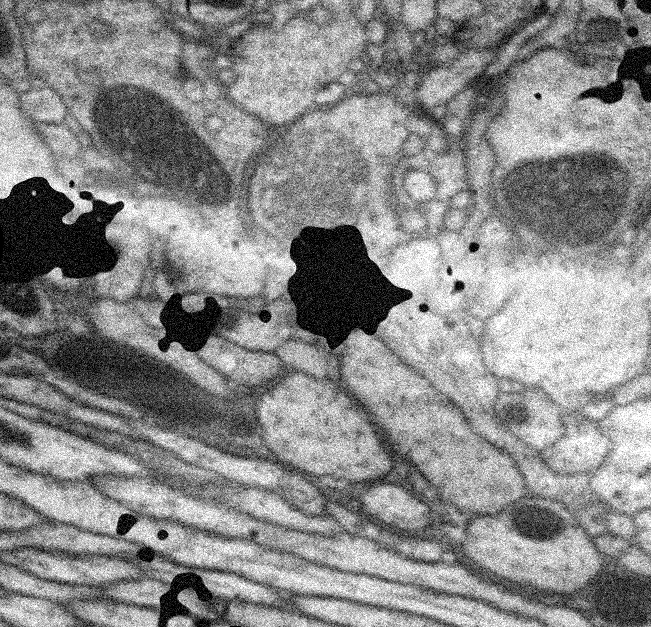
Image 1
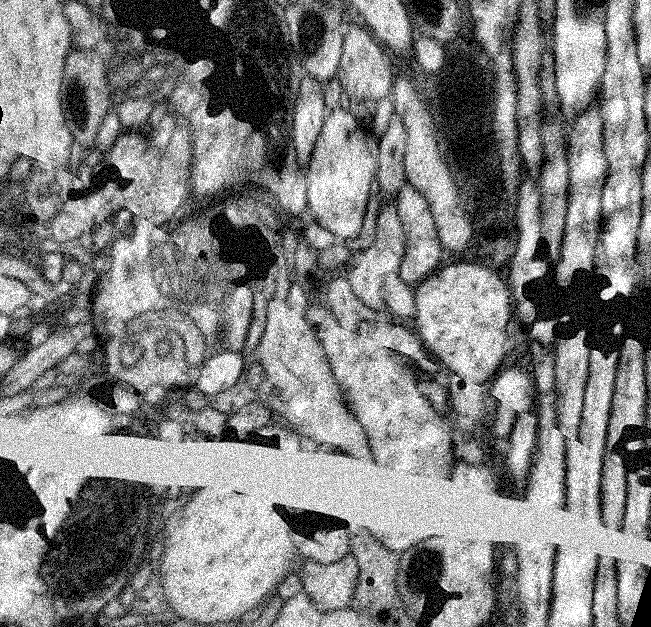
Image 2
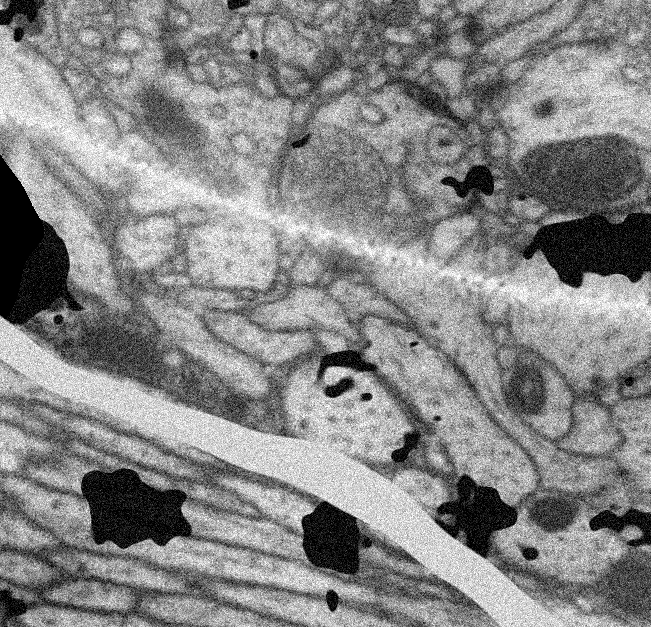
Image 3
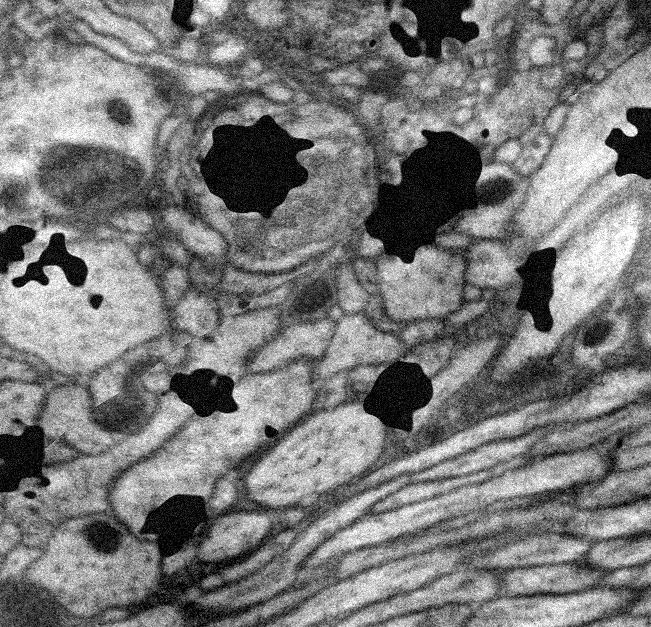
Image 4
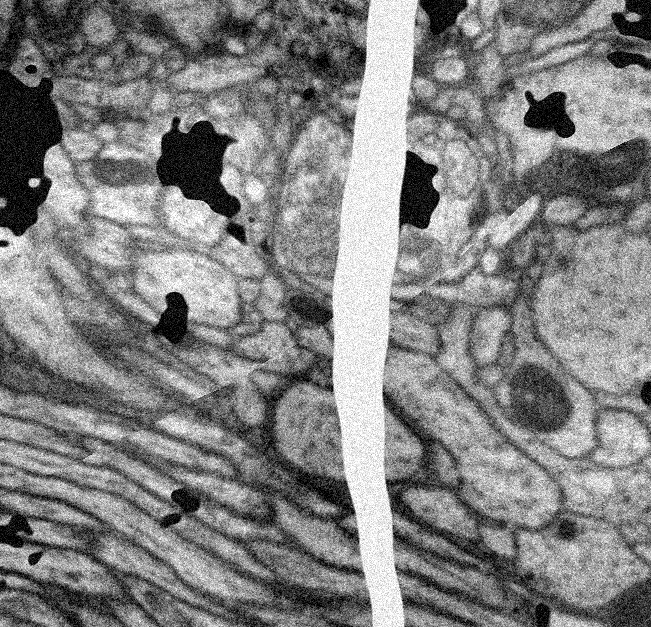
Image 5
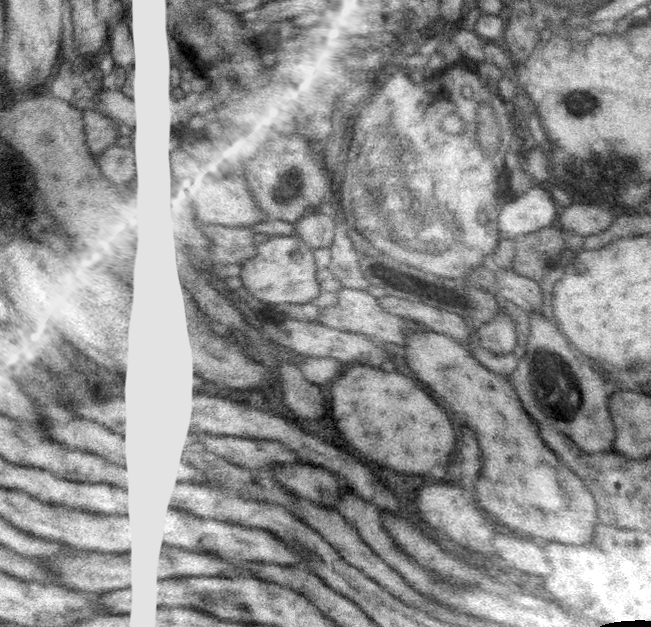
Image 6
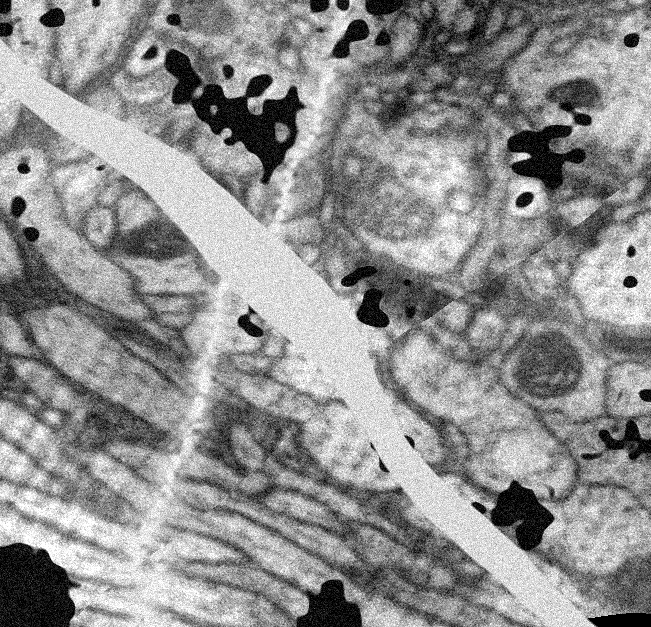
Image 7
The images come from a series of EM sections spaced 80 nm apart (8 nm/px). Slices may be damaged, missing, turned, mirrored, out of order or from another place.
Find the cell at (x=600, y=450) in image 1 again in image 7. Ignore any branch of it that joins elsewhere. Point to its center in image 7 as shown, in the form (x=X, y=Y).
(x=633, y=391)

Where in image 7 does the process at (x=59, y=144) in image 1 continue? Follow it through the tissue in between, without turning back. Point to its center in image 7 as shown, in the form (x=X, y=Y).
(x=98, y=226)

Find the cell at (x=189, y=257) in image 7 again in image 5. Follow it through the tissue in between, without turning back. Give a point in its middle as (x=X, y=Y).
(x=125, y=180)

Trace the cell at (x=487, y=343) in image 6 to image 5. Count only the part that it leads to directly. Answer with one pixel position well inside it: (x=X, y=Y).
(x=491, y=324)

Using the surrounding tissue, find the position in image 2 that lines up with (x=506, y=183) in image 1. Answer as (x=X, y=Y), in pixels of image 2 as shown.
(x=126, y=428)

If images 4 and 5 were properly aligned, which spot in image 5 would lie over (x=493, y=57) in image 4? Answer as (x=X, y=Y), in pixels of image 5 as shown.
(x=163, y=58)

